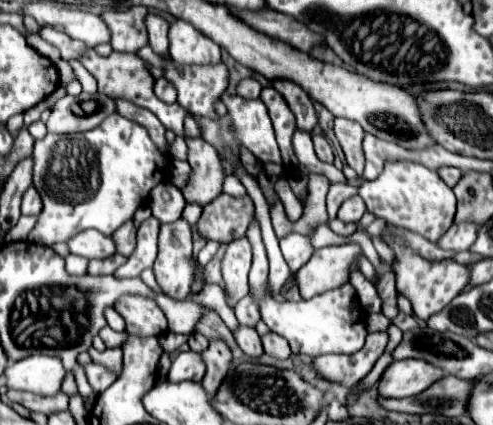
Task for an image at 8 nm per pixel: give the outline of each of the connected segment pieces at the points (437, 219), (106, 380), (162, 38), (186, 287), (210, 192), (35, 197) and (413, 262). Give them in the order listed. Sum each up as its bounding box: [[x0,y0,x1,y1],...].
[[357,160,455,242],[81,362,115,392],[145,14,169,54],[153,218,193,300],[183,137,225,206],[21,186,43,214],[381,234,465,320]]

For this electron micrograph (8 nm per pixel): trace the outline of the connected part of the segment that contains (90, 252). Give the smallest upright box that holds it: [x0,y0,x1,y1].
[67,230,115,258]

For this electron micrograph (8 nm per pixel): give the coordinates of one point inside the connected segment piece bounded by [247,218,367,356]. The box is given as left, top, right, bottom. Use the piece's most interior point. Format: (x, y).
(327, 324)

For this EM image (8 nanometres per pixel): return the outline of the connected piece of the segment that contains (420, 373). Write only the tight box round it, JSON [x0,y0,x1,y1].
[379,358,445,398]

